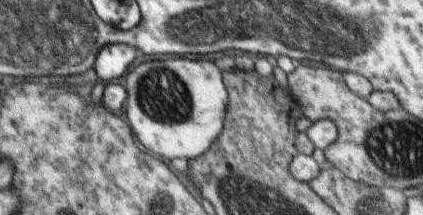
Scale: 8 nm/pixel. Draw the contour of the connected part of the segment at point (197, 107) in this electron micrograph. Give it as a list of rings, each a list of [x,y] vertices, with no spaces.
[[[162,59],[146,61],[126,75],[128,93],[124,114],[147,151],[166,159],[202,157],[223,133],[229,101],[222,75],[206,59]]]

